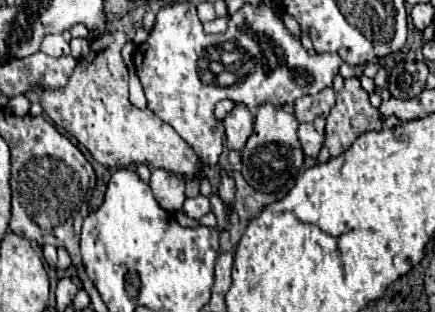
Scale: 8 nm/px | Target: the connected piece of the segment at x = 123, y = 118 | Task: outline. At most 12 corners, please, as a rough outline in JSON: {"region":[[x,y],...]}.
{"region":[[126,33],[92,41],[42,107],[106,167],[184,181],[192,147],[128,101]]}

